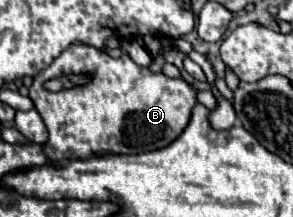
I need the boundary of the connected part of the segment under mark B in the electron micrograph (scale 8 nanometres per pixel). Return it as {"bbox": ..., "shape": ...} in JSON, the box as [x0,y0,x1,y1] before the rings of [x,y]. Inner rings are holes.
{"bbox":[29,43,197,163],"shape":[[[73,43],[47,69],[35,75],[33,85],[29,87],[29,97],[47,125],[49,139],[45,145],[45,155],[53,163],[63,163],[69,159],[85,159],[91,153],[119,155],[119,153],[143,153],[147,149],[149,151],[161,149],[181,135],[181,131],[187,127],[191,119],[191,109],[197,103],[195,89],[183,79],[169,79],[163,73],[151,73],[149,67],[133,63],[127,53],[123,53],[119,59],[113,59],[105,51],[99,51],[85,43]],[[75,69],[87,69],[91,79],[85,85],[75,85],[55,93],[43,87],[43,81],[55,79],[63,73],[75,73]]]}

